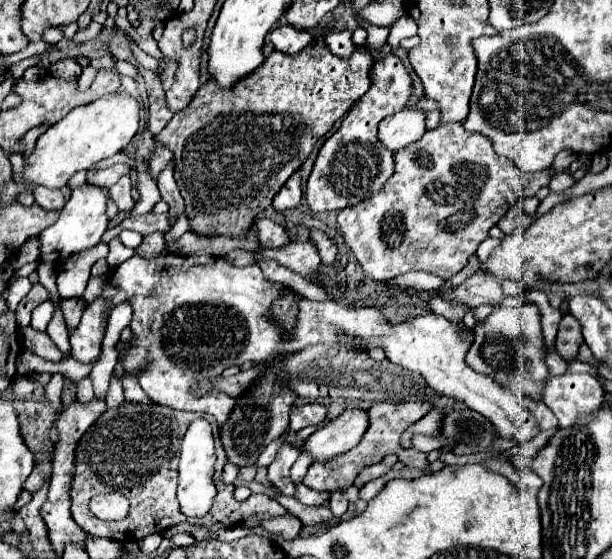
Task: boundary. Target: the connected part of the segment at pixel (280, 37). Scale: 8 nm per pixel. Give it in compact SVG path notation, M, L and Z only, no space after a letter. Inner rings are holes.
M282 25L282 27L276 27L270 33L270 41L274 43L276 51L298 53L300 49L304 49L312 41L312 33L300 31L296 27L292 27L292 25Z

